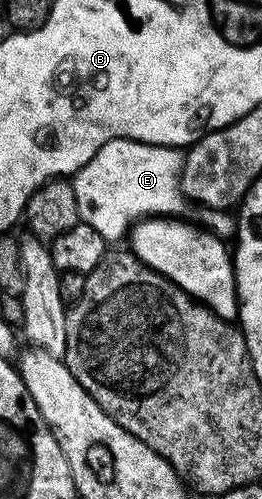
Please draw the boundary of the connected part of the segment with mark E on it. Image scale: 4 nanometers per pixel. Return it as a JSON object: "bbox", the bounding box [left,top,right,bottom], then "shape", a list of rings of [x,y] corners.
{"bbox":[71,137,185,243],"shape":[[[120,137],[103,145],[71,178],[74,187],[74,199],[78,201],[78,215],[83,224],[94,227],[105,242],[112,243],[120,236],[127,234],[133,224],[149,215],[168,215],[182,198],[182,174],[184,171],[185,154],[171,145],[147,145],[141,141],[128,141]]]}

